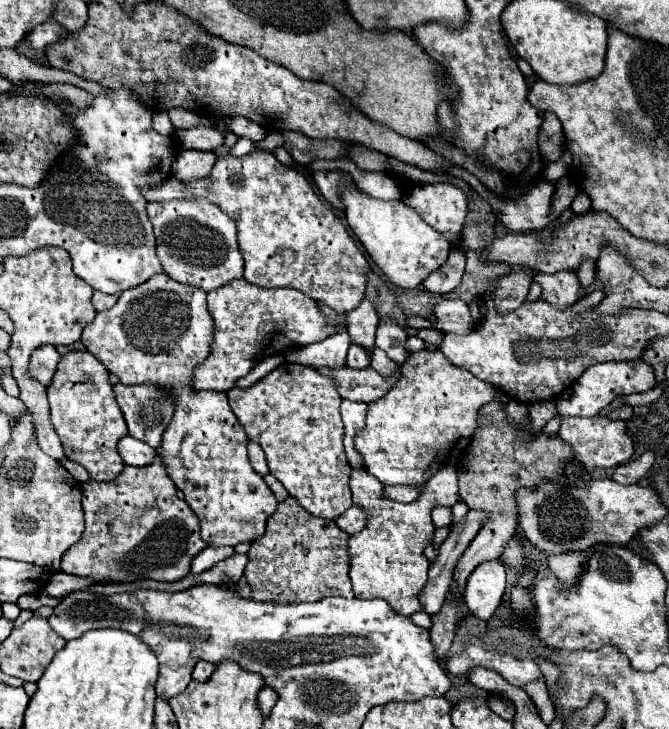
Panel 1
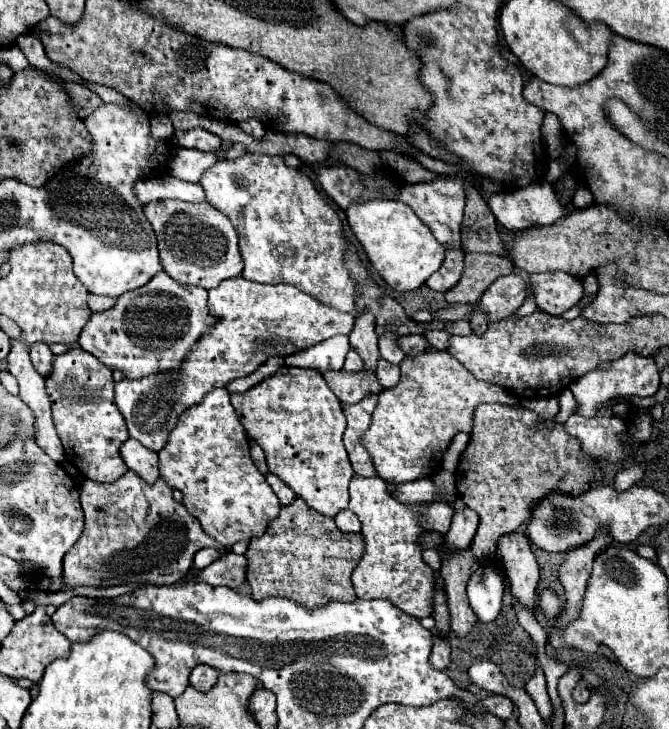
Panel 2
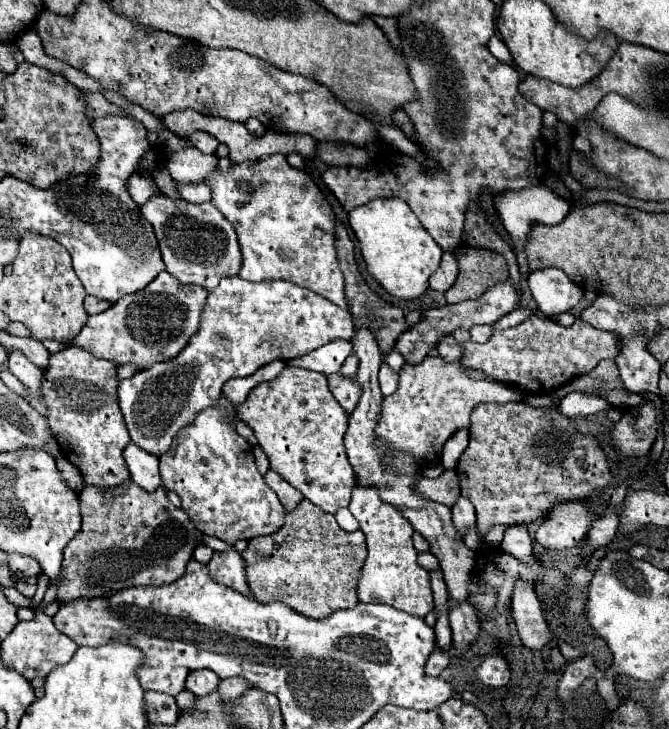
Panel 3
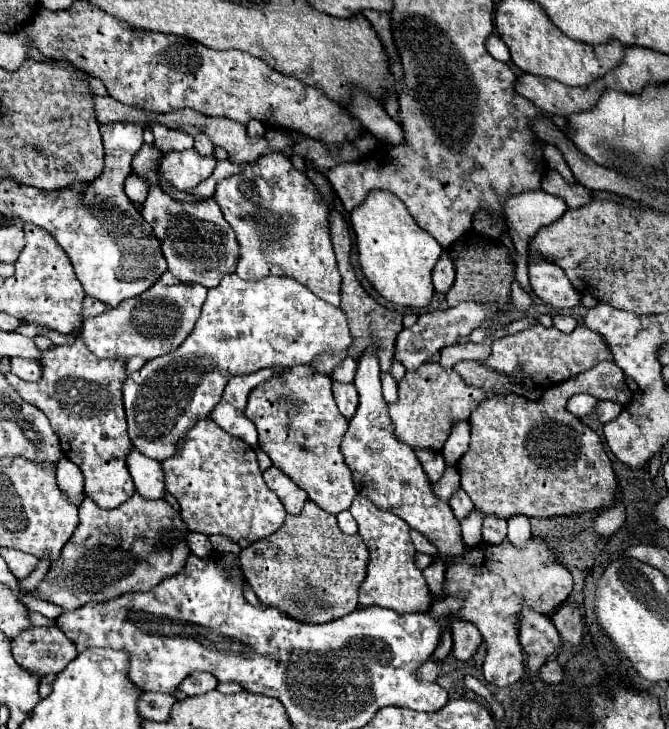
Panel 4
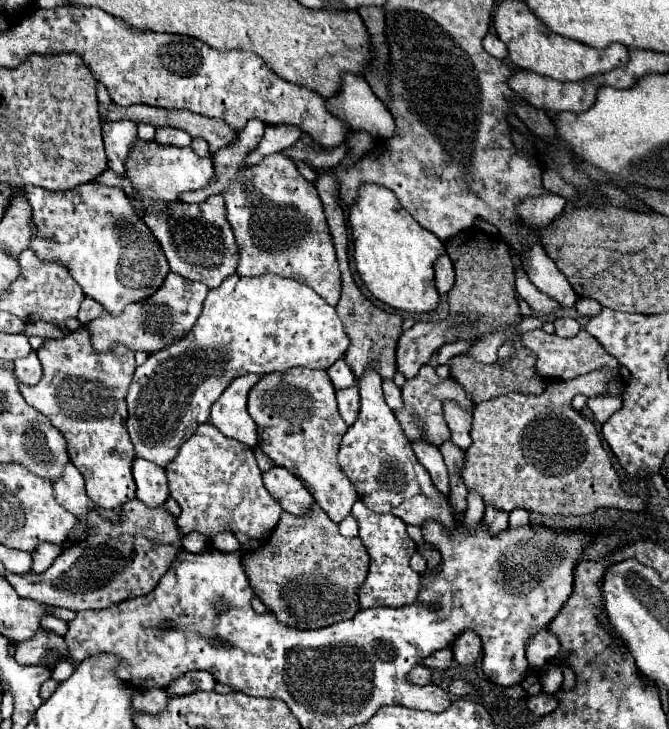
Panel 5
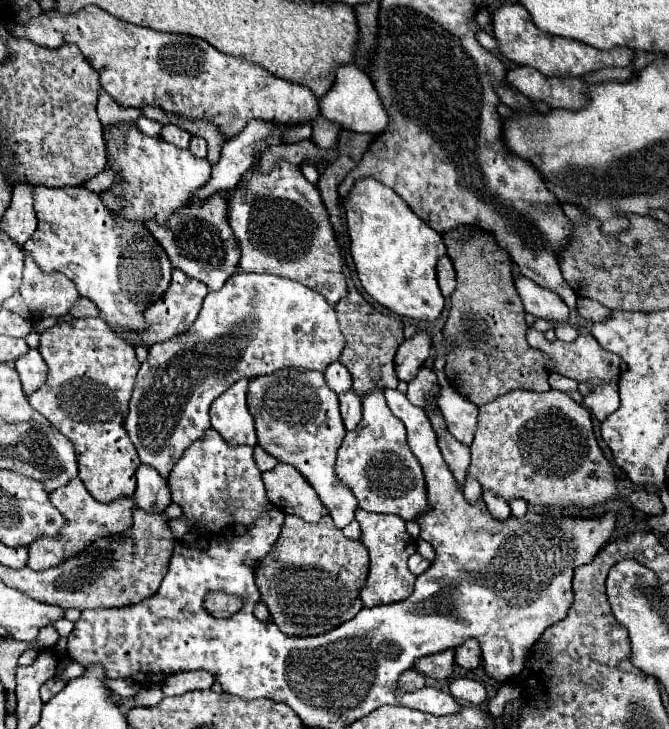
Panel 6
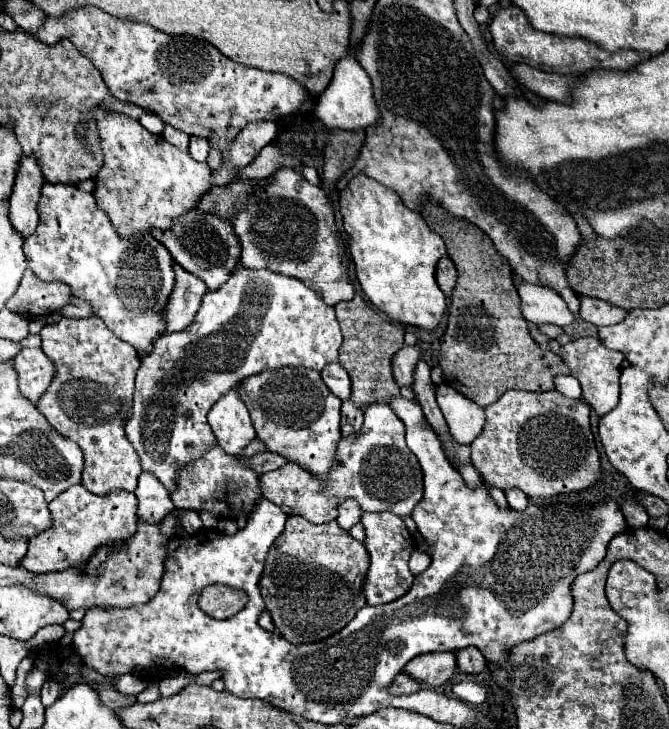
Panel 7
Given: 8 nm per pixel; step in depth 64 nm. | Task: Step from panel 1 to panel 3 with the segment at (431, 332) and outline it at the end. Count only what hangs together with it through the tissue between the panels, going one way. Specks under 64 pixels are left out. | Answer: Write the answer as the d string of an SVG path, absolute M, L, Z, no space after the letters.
M442 336L442 340L438 342L436 350L440 352L440 356L448 362L454 362L454 360L460 360L460 344L454 340L454 336Z

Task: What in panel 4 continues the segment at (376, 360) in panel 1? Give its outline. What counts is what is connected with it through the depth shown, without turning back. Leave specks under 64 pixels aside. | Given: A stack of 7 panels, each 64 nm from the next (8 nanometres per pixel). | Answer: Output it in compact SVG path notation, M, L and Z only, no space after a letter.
M384 372L380 378L382 378L382 394L384 394L384 400L386 402L396 400L396 396L398 396L398 382L394 380L394 376L390 372Z

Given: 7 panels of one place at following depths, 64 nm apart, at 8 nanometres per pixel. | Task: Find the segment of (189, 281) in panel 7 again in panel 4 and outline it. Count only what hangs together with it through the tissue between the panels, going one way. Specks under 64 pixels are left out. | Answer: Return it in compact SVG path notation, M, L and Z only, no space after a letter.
M164 272L160 280L156 280L144 294L128 298L120 302L116 308L108 308L106 312L84 320L82 330L76 335L62 335L48 332L44 328L36 328L34 324L20 324L14 332L34 338L38 334L48 336L56 345L72 344L76 337L84 340L88 350L98 358L134 358L140 356L144 360L154 360L158 356L170 354L176 350L188 334L194 330L202 304L206 300L206 288L200 284L184 284L174 278L170 272Z

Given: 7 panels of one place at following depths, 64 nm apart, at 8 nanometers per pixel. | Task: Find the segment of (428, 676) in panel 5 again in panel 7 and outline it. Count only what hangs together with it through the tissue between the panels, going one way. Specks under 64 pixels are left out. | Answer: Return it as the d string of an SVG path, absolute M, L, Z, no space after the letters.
M404 672L400 676L396 676L396 680L390 684L392 694L412 694L420 688L422 688L422 682L418 682L416 678L412 678L410 674L404 674Z

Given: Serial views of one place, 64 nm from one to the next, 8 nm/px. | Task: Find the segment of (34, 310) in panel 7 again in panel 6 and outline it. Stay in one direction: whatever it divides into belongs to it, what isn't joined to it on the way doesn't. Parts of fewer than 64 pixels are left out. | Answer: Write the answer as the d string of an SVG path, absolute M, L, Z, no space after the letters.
M26 254L24 256L24 278L20 288L2 304L2 308L16 312L18 316L30 320L30 322L38 322L44 316L66 316L72 306L78 302L80 294L76 290L76 284L66 278L62 272L44 272L38 264L34 264L32 256Z

